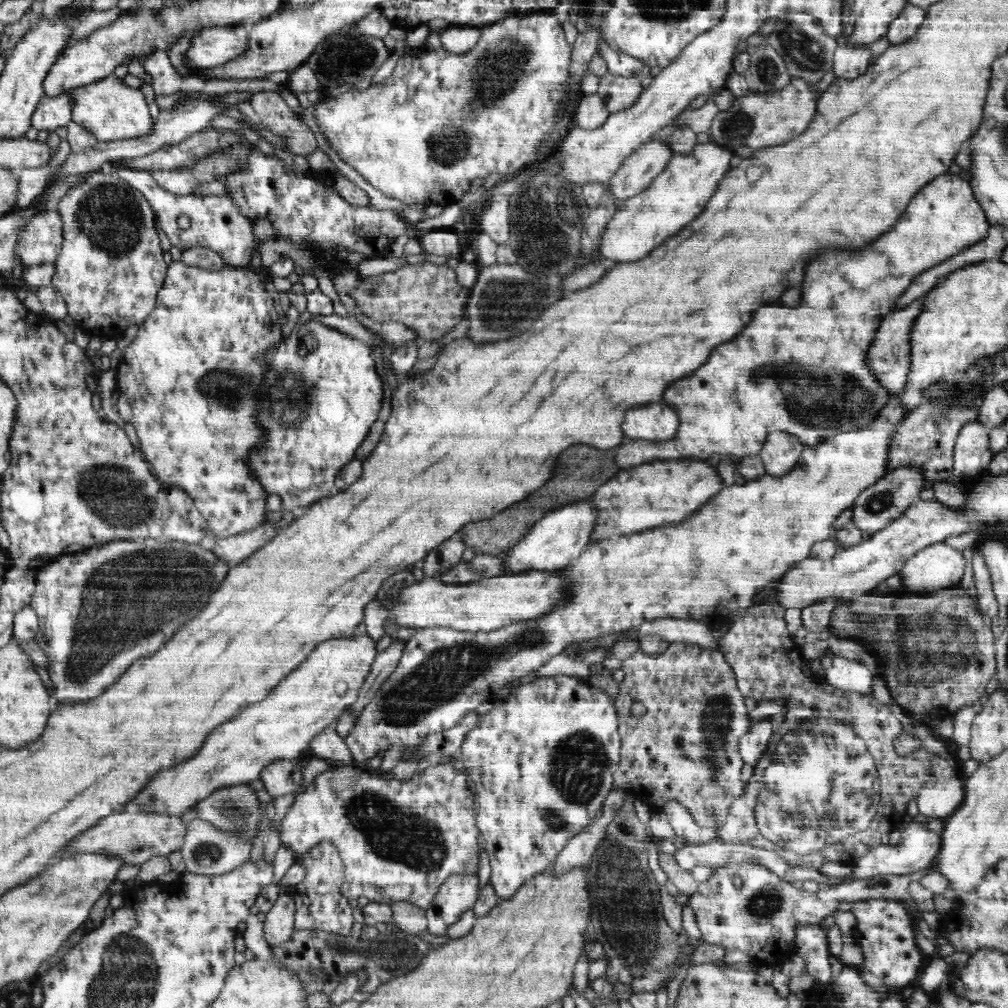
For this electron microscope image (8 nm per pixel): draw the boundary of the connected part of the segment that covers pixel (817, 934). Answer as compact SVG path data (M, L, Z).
M800 925L795 930L795 935L797 954L802 956L805 960L805 972L814 977L820 984L827 983L831 979L832 970L830 969L830 962L828 961L830 949L825 928L821 925Z

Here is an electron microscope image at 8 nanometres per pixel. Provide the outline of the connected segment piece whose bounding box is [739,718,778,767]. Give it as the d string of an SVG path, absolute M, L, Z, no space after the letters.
M767 718L755 723L750 730L740 736L739 753L746 764L753 767L766 752L768 740L774 734L773 729L778 725L778 718Z

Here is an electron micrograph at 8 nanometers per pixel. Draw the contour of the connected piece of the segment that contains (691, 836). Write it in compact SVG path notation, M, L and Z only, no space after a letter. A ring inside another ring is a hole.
M668 800L661 810L666 813L675 834L684 838L688 844L699 845L710 842L712 832L698 826L690 811L677 800Z

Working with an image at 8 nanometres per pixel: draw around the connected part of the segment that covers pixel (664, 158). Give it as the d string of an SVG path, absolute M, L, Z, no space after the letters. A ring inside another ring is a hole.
M651 140L641 145L631 156L626 157L620 168L617 168L616 175L608 182L608 192L612 198L616 199L618 207L622 206L627 198L640 195L648 188L650 184L659 176L666 168L672 152L667 142L662 140Z

